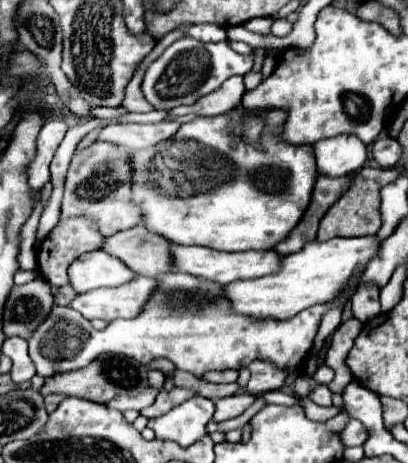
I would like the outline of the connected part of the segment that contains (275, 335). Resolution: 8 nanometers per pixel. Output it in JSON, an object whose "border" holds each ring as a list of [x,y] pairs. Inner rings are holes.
{"border":[[[182,272],[160,274],[158,286],[150,294],[142,312],[130,320],[122,320],[122,318],[114,320],[104,330],[92,328],[92,324],[86,318],[82,318],[82,314],[78,314],[68,306],[54,306],[50,316],[42,322],[42,326],[38,326],[38,330],[30,338],[30,358],[36,366],[36,372],[44,378],[84,368],[102,354],[120,354],[120,352],[122,356],[136,358],[142,364],[150,364],[154,358],[168,358],[170,362],[174,362],[176,368],[192,372],[196,376],[202,376],[212,370],[240,370],[250,366],[250,362],[254,360],[266,360],[276,368],[294,374],[298,366],[306,360],[308,350],[312,348],[314,336],[320,326],[320,318],[328,310],[338,306],[338,302],[318,304],[312,306],[310,310],[302,310],[302,314],[290,318],[288,322],[274,322],[272,318],[258,320],[258,318],[246,318],[244,314],[234,314],[230,300],[224,296],[224,290],[222,292],[220,290],[222,290],[220,284],[202,280],[192,274],[182,274]]]}

